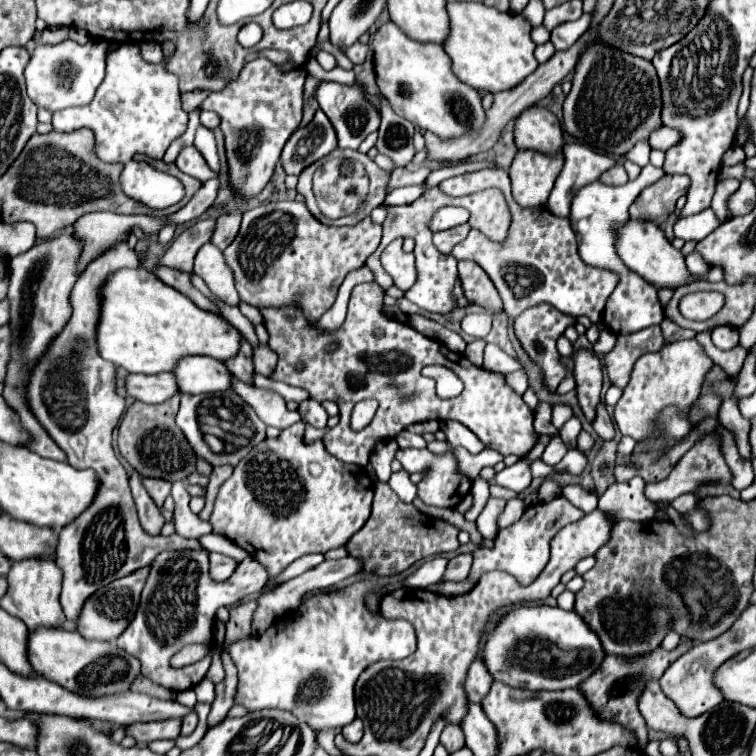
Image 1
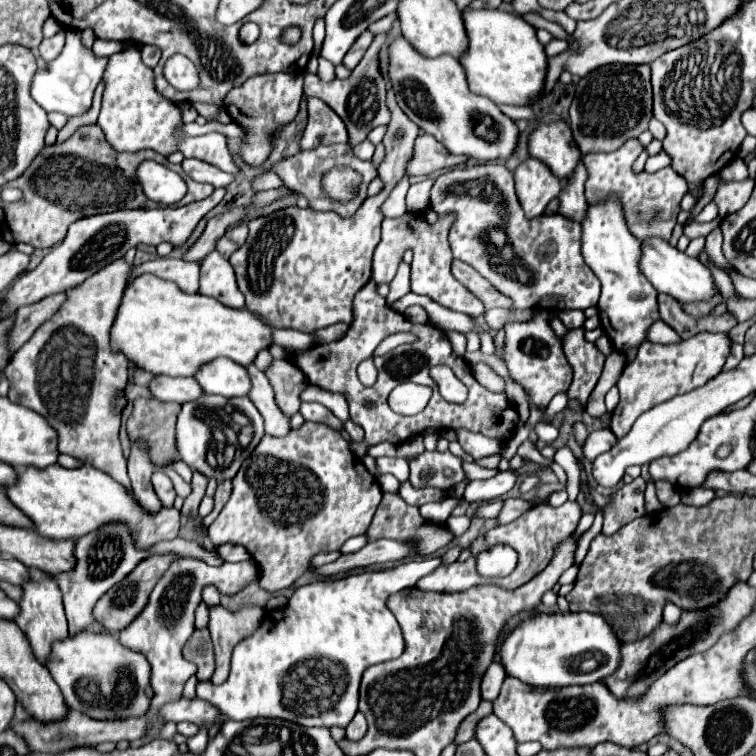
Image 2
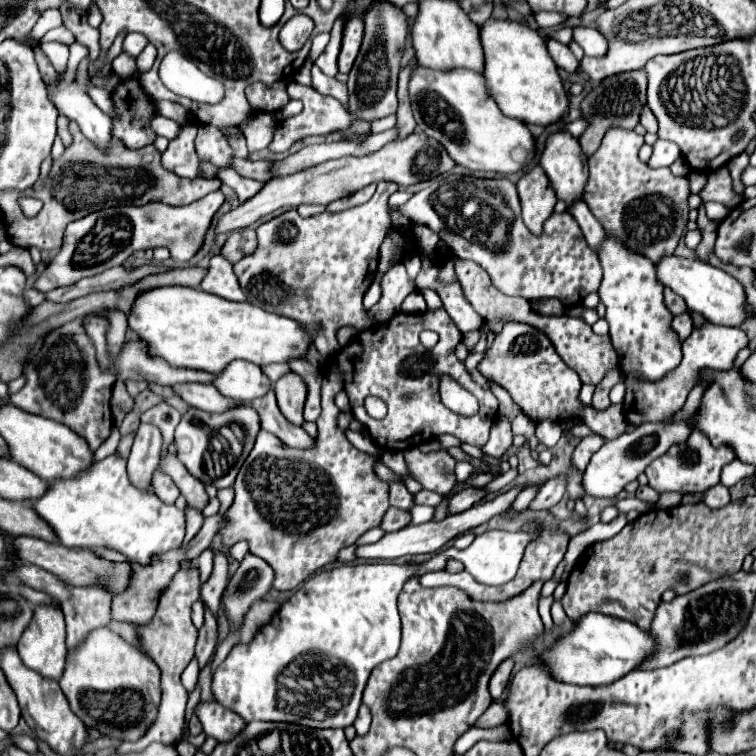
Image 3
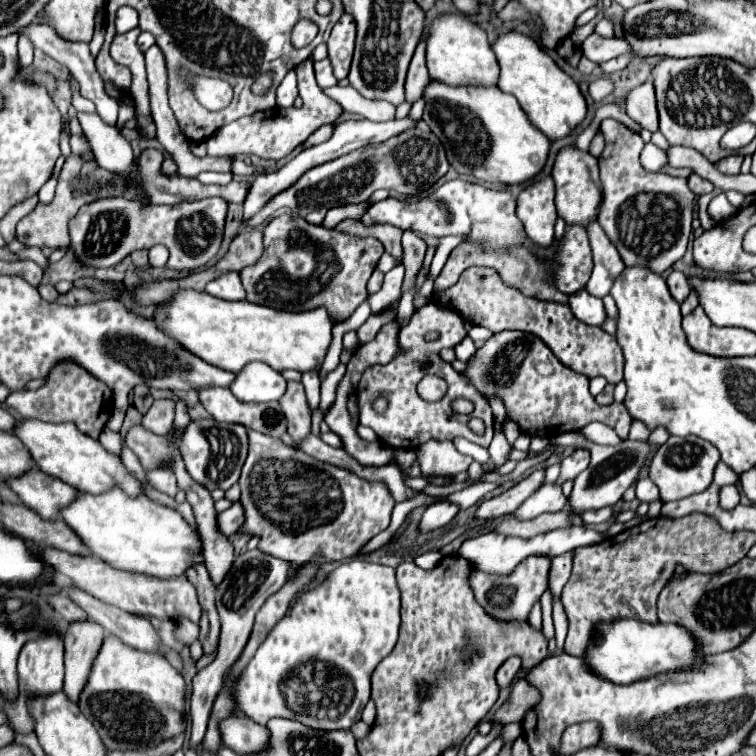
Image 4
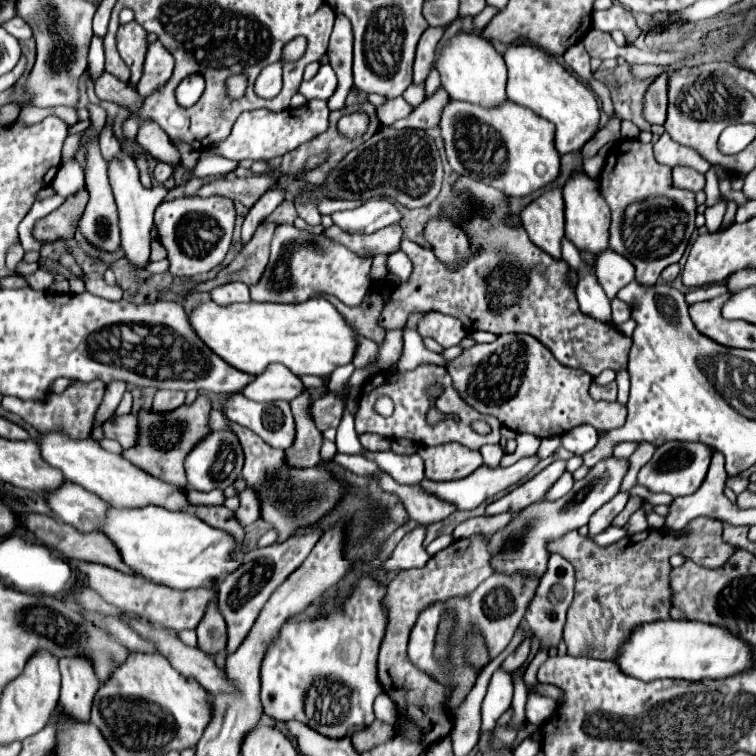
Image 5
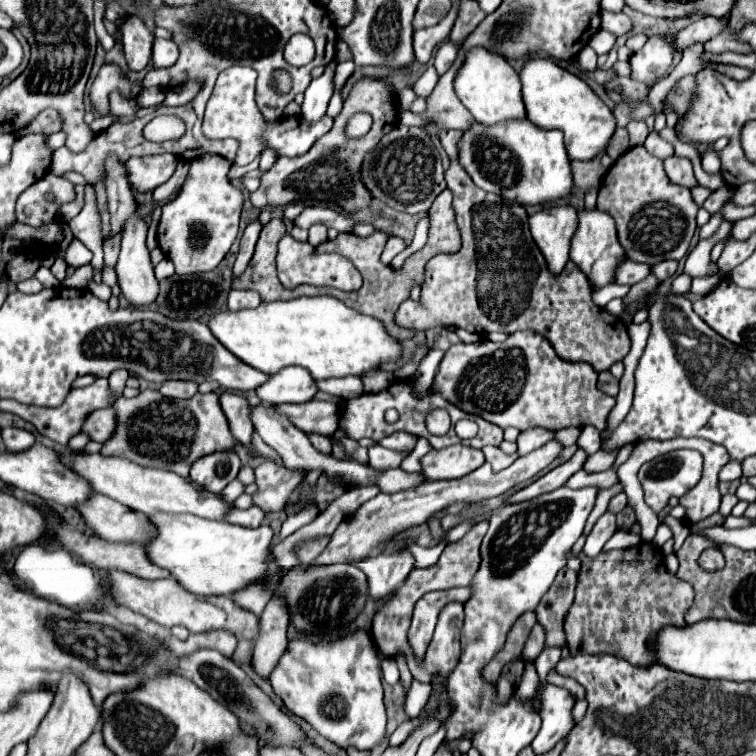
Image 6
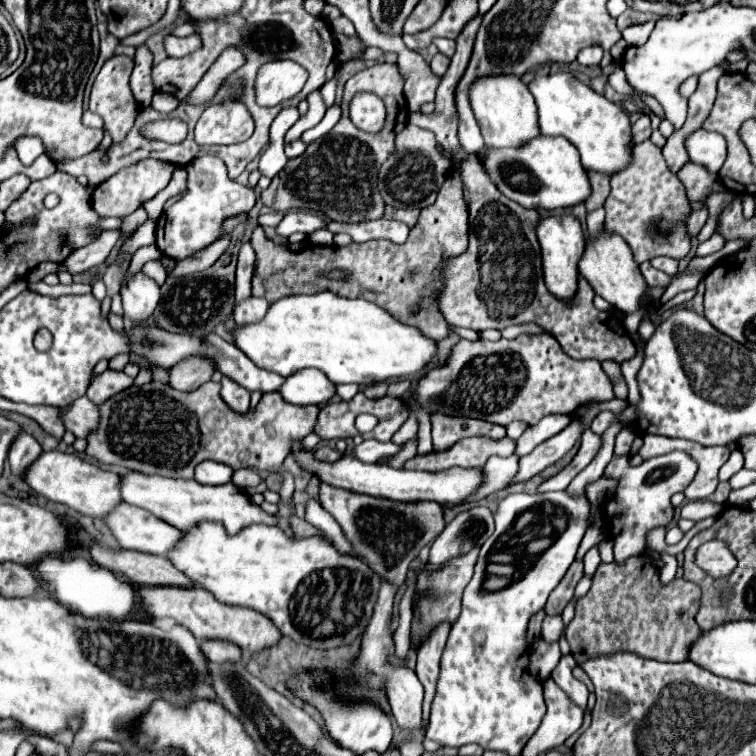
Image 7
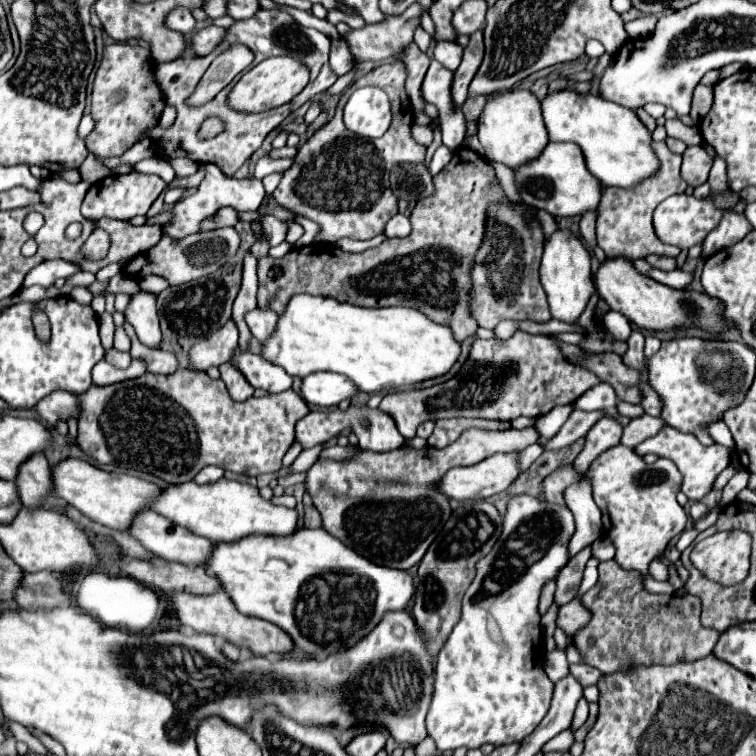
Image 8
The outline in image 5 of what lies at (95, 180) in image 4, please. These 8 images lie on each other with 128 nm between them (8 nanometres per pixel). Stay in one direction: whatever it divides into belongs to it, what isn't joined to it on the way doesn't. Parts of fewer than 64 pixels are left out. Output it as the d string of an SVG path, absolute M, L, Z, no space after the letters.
M82 190L76 196L66 198L66 202L48 214L46 218L38 220L34 226L34 238L38 242L54 242L54 240L68 240L74 236L76 224L84 212L84 206L88 202L88 192Z

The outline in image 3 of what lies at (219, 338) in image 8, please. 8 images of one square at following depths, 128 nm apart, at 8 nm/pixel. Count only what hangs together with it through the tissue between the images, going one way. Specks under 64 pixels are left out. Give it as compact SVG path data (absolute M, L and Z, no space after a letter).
M140 424L128 458L128 476L136 488L140 490L148 488L152 472L156 470L160 460L160 450L162 450L160 428L154 424Z

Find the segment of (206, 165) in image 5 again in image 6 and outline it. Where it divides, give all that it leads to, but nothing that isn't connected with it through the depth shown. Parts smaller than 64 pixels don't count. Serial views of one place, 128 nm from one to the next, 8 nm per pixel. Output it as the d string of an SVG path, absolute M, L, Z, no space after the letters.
M132 214L128 218L128 222L124 224L124 230L122 230L122 250L120 250L120 258L118 258L116 266L114 266L116 276L118 276L118 286L120 286L122 294L124 294L124 298L134 308L152 304L158 298L158 290L160 290L158 280L154 276L152 262L150 262L150 252L146 248L146 230L148 230L148 226L144 224L144 220L140 216Z

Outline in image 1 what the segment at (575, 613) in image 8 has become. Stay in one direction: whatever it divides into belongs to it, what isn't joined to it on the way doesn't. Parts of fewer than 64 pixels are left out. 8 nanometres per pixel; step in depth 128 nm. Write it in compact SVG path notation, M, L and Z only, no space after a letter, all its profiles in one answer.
M478 658L472 662L470 670L468 670L468 678L466 678L466 696L470 702L480 704L480 700L484 700L484 696L488 694L488 688L492 688L492 674L484 668L484 660Z

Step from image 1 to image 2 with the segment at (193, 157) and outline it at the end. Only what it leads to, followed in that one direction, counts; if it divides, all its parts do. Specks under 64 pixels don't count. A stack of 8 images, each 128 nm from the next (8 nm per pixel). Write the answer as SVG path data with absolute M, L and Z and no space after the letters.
M184 158L182 160L182 170L196 182L208 182L214 188L226 188L234 176L222 172L220 168L208 164L208 162L200 162L196 158Z

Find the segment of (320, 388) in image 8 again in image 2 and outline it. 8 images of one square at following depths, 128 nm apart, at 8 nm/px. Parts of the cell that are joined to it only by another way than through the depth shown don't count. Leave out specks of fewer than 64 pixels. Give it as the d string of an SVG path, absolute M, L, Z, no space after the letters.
M216 358L202 366L194 376L206 394L220 394L226 398L248 396L252 390L250 374L244 366L228 360Z

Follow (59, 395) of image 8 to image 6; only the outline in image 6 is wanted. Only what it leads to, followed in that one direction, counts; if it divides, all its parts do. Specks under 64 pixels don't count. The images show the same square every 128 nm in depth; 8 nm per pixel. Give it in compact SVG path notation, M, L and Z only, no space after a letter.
M102 408L92 412L92 416L88 416L88 420L84 420L84 428L82 432L90 436L90 440L94 442L106 442L112 436L112 428L116 426L116 416L112 408Z

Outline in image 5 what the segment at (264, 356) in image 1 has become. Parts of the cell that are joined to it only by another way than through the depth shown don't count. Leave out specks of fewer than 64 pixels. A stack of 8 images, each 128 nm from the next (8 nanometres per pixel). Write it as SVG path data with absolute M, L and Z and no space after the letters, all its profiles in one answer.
M308 392L300 394L300 398L290 402L294 420L296 420L296 444L286 452L286 464L290 467L309 468L316 466L321 461L320 448L322 448L322 432L312 424L308 416L310 396Z

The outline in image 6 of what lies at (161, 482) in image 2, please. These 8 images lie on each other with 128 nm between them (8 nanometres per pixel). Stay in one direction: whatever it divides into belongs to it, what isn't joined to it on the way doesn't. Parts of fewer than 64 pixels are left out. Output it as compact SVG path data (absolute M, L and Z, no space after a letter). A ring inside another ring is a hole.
M142 390L134 398L120 396L114 406L116 410L116 430L112 438L108 438L102 444L100 454L104 456L122 456L128 458L140 466L164 466L180 476L188 476L190 466L200 458L208 456L212 452L224 450L224 448L236 448L236 440L232 436L232 430L228 428L228 422L224 420L224 412L218 402L218 394L208 392L200 394L196 392L188 400L168 400L166 396L160 396L158 390ZM142 422L164 422L160 424L160 438L152 440L150 432L146 428L140 428Z

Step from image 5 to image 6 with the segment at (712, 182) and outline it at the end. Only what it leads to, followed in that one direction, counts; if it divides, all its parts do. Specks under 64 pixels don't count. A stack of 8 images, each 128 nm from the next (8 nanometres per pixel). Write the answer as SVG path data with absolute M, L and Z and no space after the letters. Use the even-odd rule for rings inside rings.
M688 142L700 156L700 162L702 162L702 168L708 172L708 174L716 174L720 172L720 144L712 142L712 144L700 144L700 142ZM718 146L718 148L714 148Z

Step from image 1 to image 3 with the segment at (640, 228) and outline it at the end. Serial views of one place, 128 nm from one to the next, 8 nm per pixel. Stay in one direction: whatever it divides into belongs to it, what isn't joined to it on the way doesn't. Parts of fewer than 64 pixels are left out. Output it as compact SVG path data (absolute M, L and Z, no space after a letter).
M678 256L662 258L656 270L658 270L658 280L664 286L670 286L676 294L680 294L686 300L688 308L702 314L708 322L720 324L720 326L742 326L748 320L750 312L746 310L748 306L746 290L728 272L714 268L710 264L698 262L698 260L688 260L688 258L678 258Z

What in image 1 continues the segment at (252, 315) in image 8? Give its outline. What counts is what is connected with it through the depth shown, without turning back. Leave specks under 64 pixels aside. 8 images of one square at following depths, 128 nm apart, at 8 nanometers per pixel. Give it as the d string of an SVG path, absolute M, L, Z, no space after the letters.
M204 244L204 248L200 248L194 260L194 274L200 276L212 290L212 294L216 294L226 304L240 304L240 296L234 288L232 270L228 268L222 252L214 244Z

